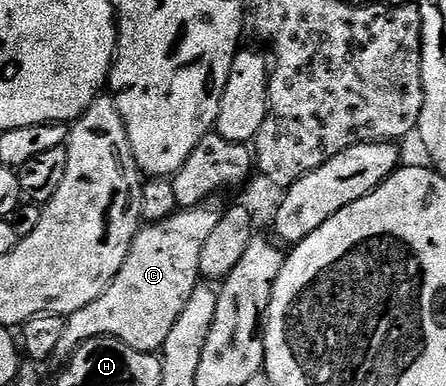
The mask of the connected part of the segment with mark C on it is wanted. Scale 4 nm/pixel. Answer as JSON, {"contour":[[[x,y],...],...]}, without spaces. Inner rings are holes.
{"contour":[[[209,201],[198,207],[177,210],[175,215],[141,226],[130,245],[130,253],[114,281],[86,309],[78,309],[64,320],[65,332],[54,359],[63,365],[86,341],[111,337],[121,339],[139,351],[159,352],[164,346],[178,313],[186,309],[186,301],[201,282],[202,245],[214,233],[222,207]]]}

